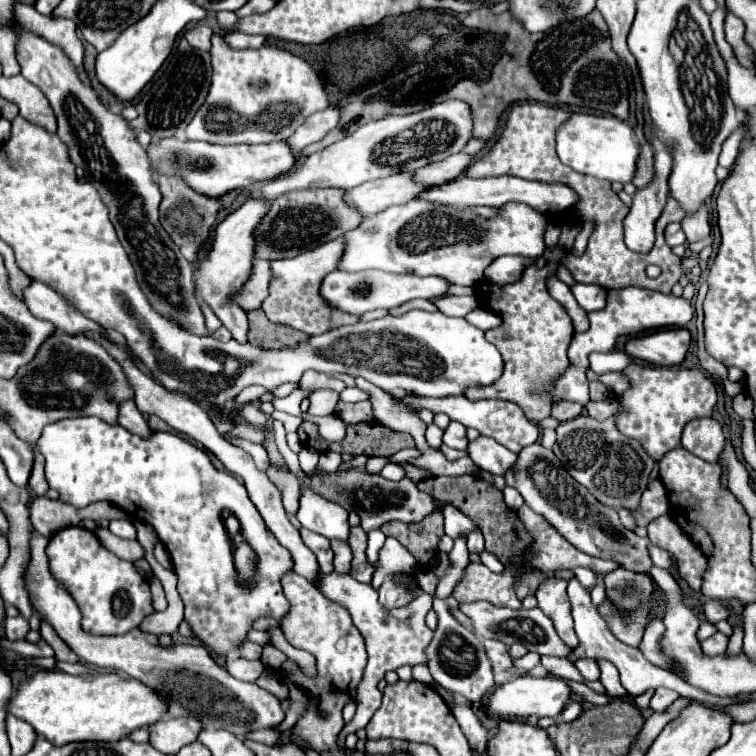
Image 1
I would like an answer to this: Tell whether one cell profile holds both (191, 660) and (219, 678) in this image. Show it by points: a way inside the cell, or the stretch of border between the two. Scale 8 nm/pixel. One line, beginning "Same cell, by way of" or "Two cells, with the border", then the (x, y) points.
Same cell, by way of (206, 666)

